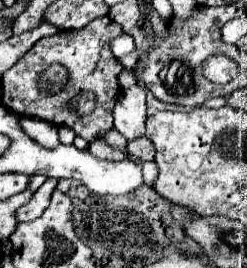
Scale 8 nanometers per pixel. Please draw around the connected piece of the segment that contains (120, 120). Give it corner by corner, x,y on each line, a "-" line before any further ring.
134,85
124,89
114,107
114,125
126,141
134,141
146,135
146,93

